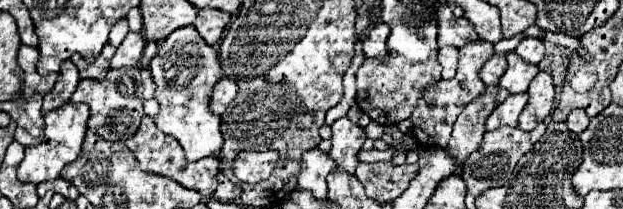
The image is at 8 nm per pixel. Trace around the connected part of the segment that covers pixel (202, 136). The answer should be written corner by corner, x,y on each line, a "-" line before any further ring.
193,25
181,27
173,31
163,43
159,43
157,55
149,63
149,71
153,75
153,81
157,83
155,99
161,105
161,111
155,119
155,125
175,137
179,145
185,151
185,159
199,161
209,155
217,155
223,145
223,135
219,131
219,115
213,115
209,111
209,97
213,85
223,77
217,51
209,47
197,35
197,29

